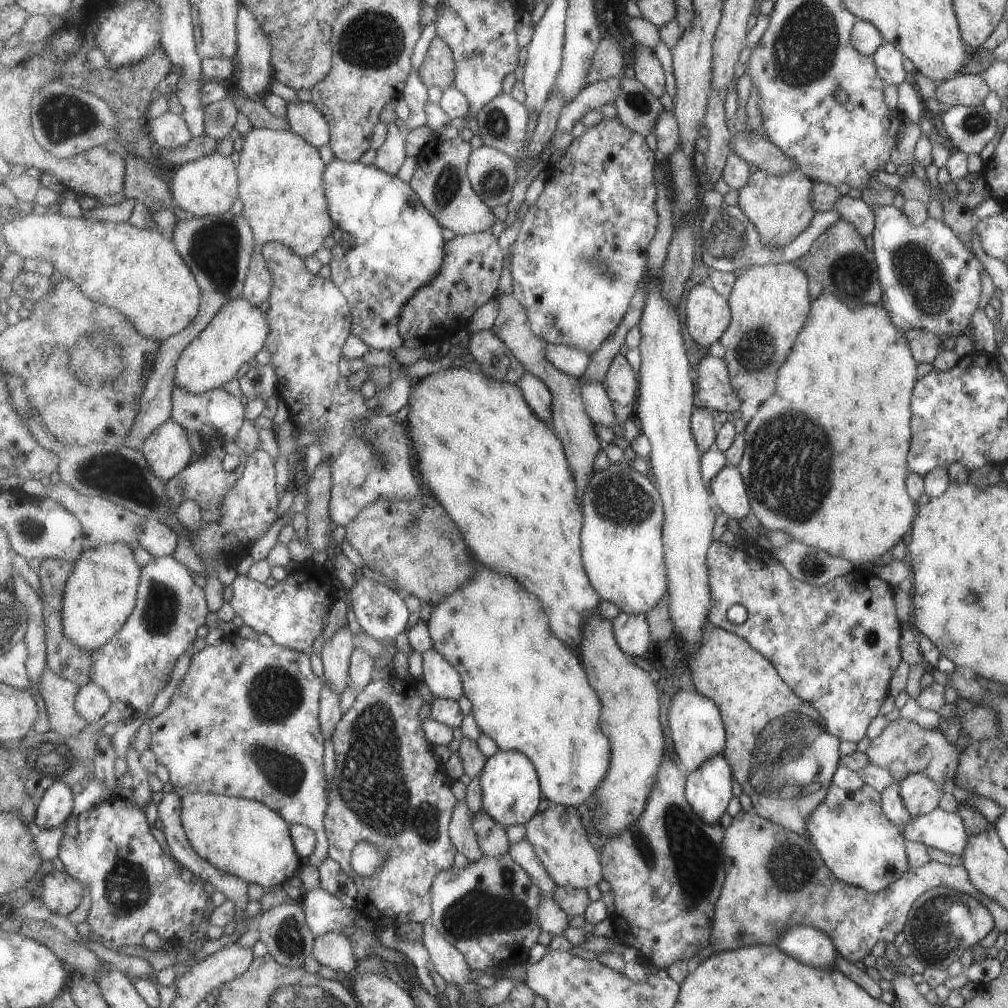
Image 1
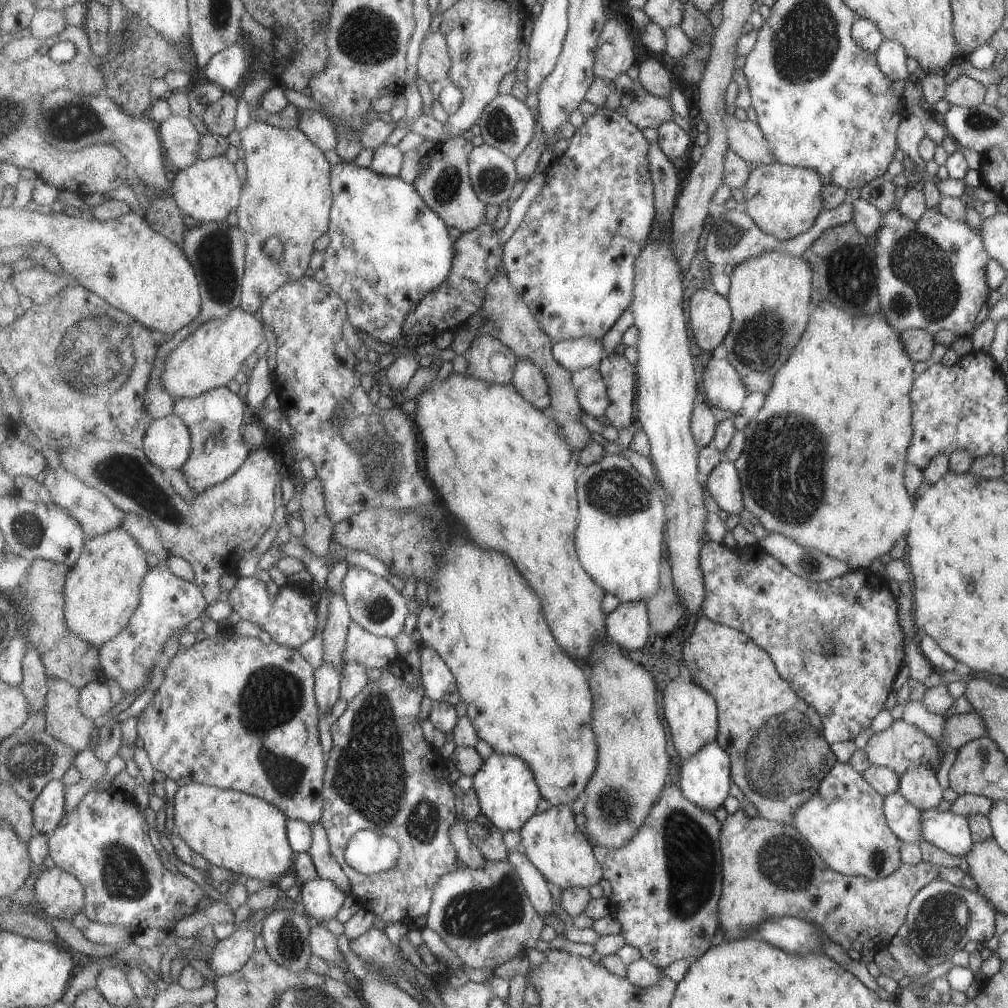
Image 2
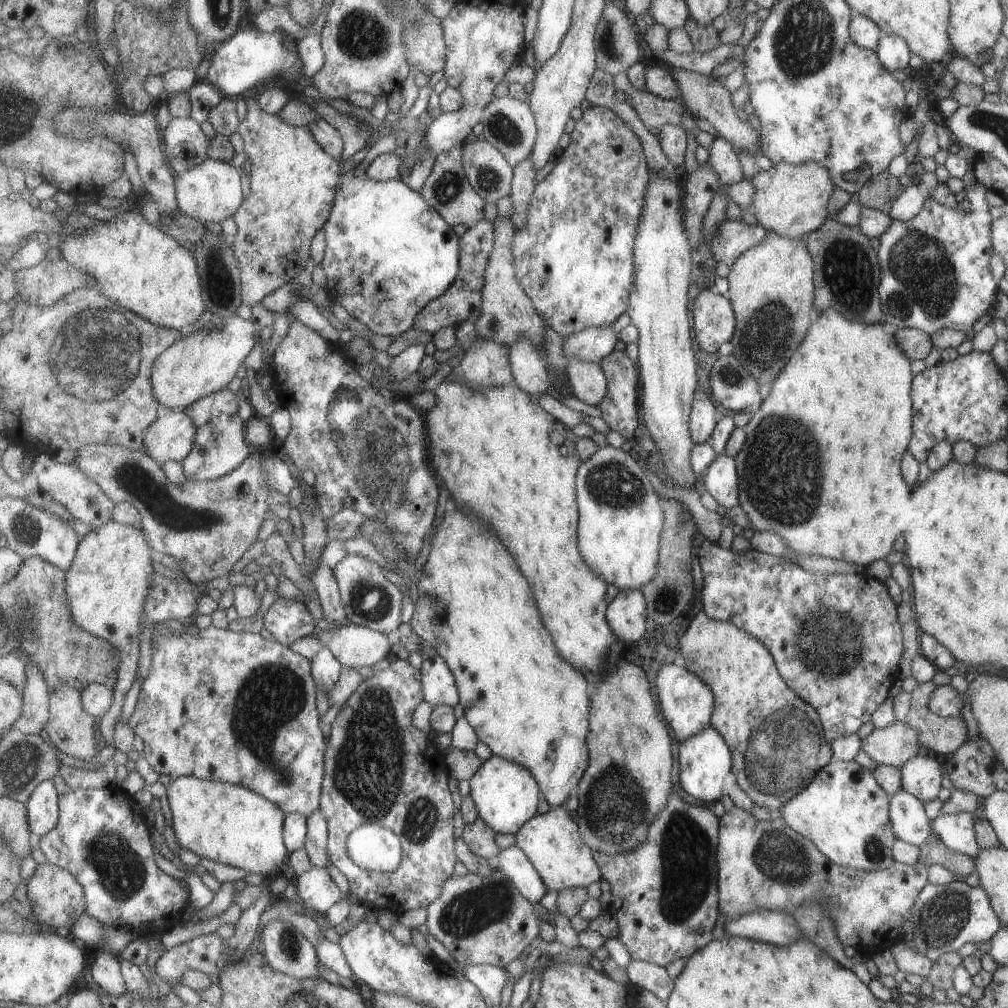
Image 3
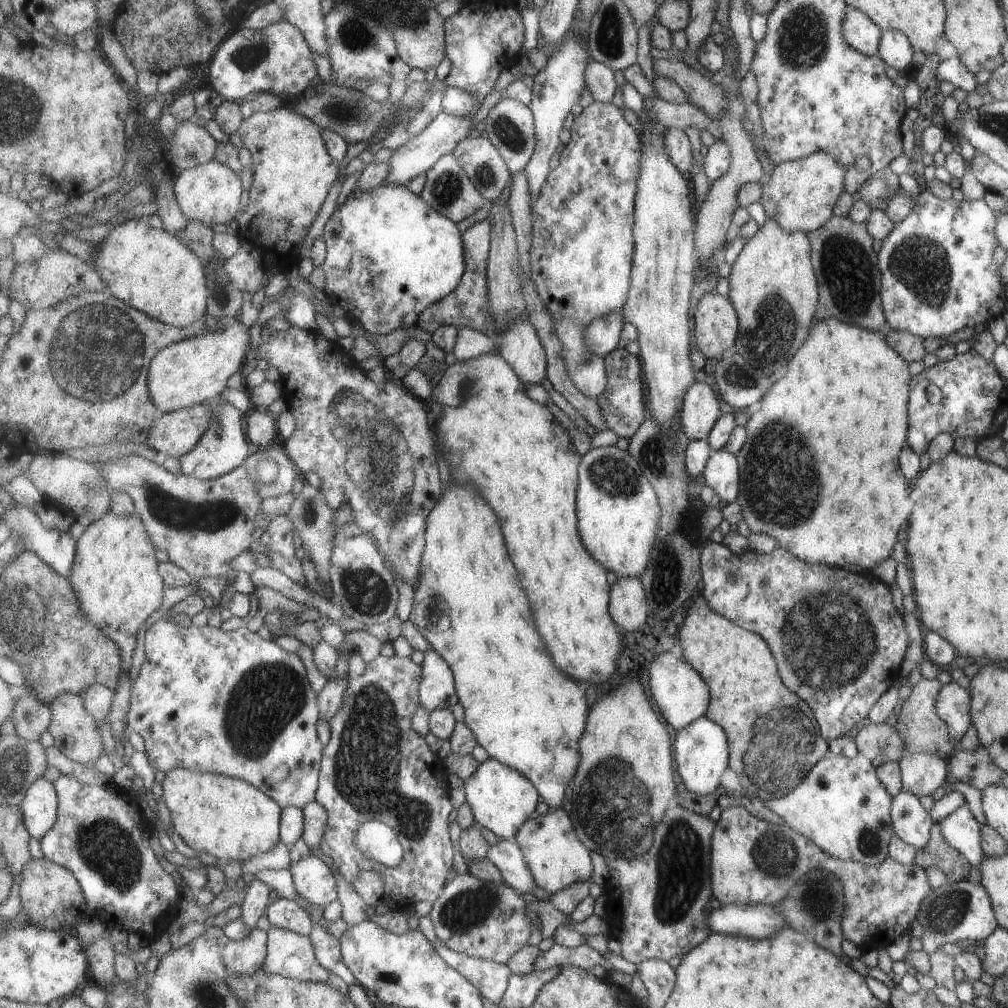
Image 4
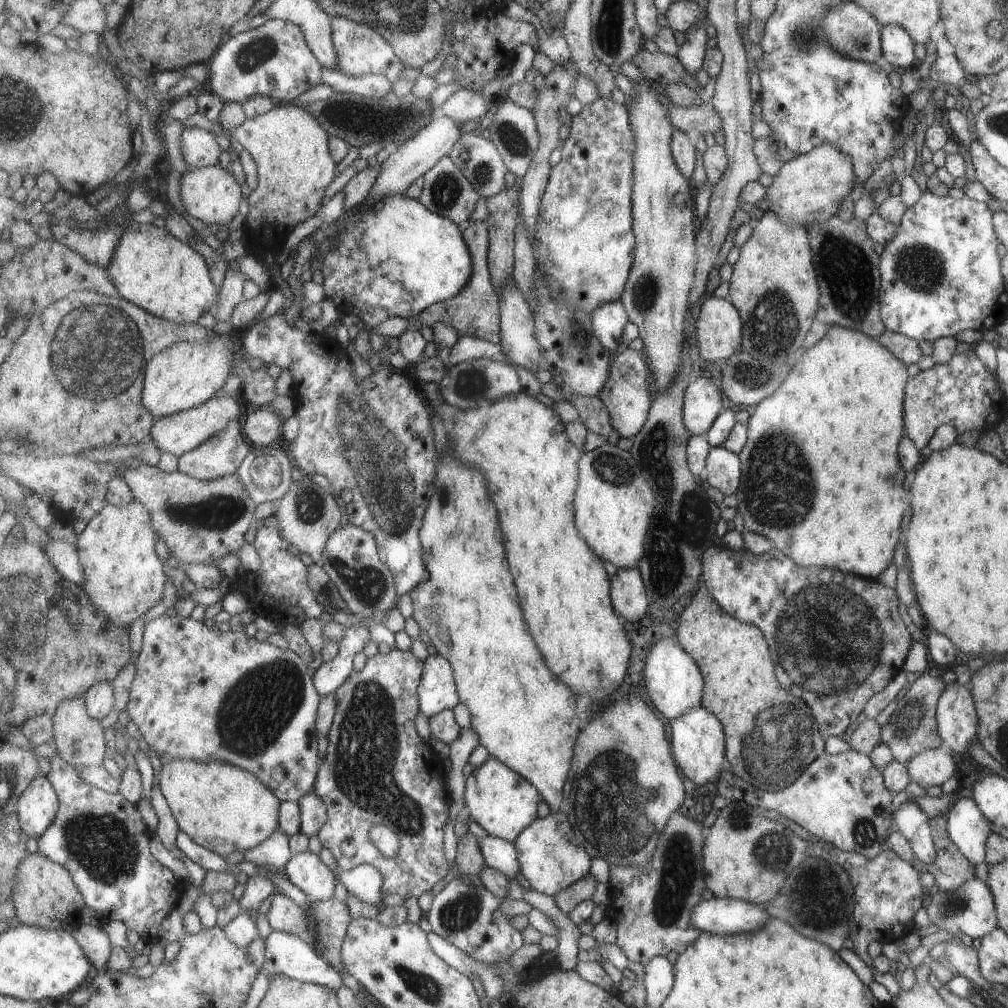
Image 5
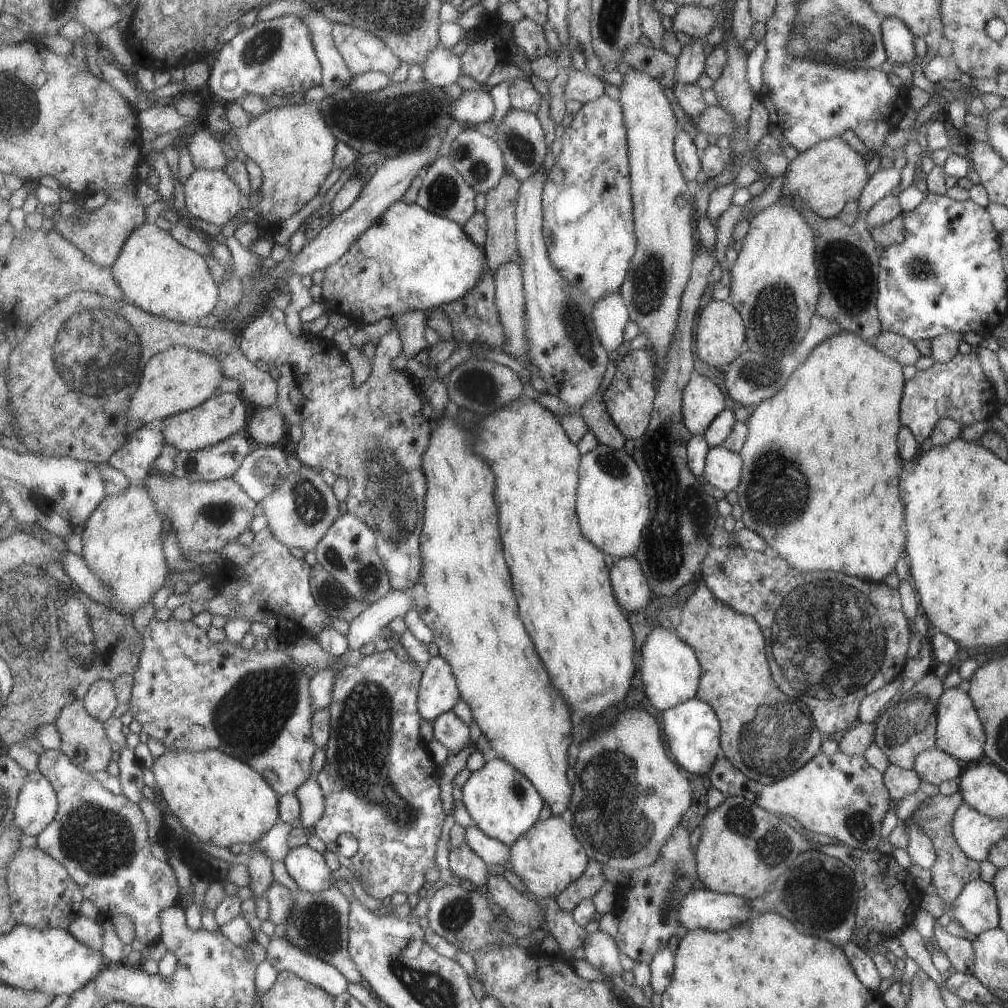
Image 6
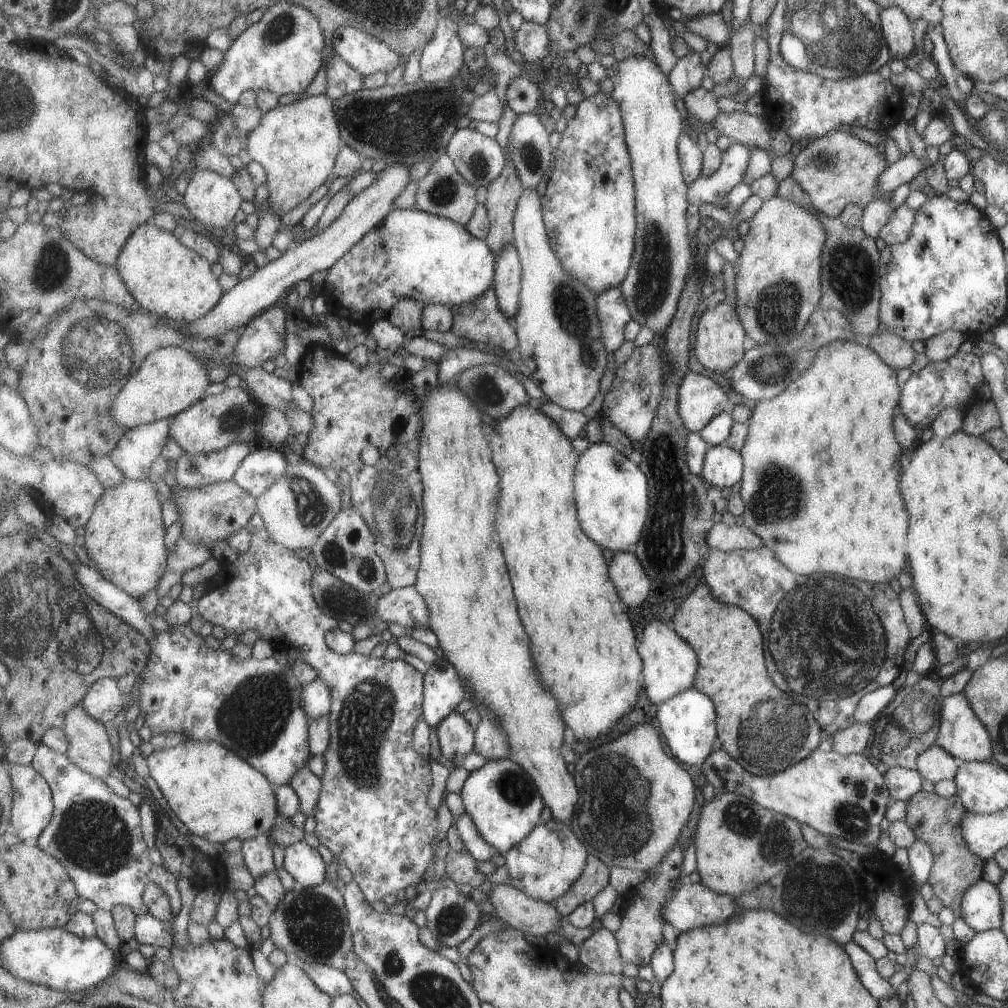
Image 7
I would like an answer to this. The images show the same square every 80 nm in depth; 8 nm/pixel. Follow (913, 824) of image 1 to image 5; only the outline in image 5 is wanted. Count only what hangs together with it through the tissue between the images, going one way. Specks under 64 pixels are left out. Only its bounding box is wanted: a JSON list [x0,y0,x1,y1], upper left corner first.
[946,793,991,865]

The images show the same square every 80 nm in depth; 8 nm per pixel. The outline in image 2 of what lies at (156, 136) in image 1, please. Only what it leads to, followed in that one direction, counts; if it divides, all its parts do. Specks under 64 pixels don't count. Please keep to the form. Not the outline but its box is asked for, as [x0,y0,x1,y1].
[158,115,203,170]

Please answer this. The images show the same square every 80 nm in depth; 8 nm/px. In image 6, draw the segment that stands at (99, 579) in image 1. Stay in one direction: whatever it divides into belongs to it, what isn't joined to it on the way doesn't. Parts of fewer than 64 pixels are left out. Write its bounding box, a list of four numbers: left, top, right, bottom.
[82,481,171,615]

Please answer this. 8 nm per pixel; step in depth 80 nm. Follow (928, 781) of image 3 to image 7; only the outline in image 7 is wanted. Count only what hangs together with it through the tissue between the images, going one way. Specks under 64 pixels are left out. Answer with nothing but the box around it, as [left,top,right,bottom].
[916,745,961,784]

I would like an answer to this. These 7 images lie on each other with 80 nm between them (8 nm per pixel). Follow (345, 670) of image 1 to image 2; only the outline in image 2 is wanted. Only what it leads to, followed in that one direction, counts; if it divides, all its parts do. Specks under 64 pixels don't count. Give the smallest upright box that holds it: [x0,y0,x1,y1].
[323,593,352,672]

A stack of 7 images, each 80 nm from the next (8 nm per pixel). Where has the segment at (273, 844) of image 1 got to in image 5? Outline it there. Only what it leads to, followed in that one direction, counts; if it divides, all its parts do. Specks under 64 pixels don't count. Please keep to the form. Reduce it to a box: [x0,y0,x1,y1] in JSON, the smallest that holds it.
[159,757,282,858]

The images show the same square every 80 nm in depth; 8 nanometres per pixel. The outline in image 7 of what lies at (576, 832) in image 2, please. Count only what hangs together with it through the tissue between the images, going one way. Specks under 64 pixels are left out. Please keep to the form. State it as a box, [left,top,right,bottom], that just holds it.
[504,818,588,903]

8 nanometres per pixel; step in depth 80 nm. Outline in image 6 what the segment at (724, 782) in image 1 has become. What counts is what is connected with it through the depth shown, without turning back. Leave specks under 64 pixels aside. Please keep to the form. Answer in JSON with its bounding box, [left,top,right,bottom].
[659,697,723,776]

